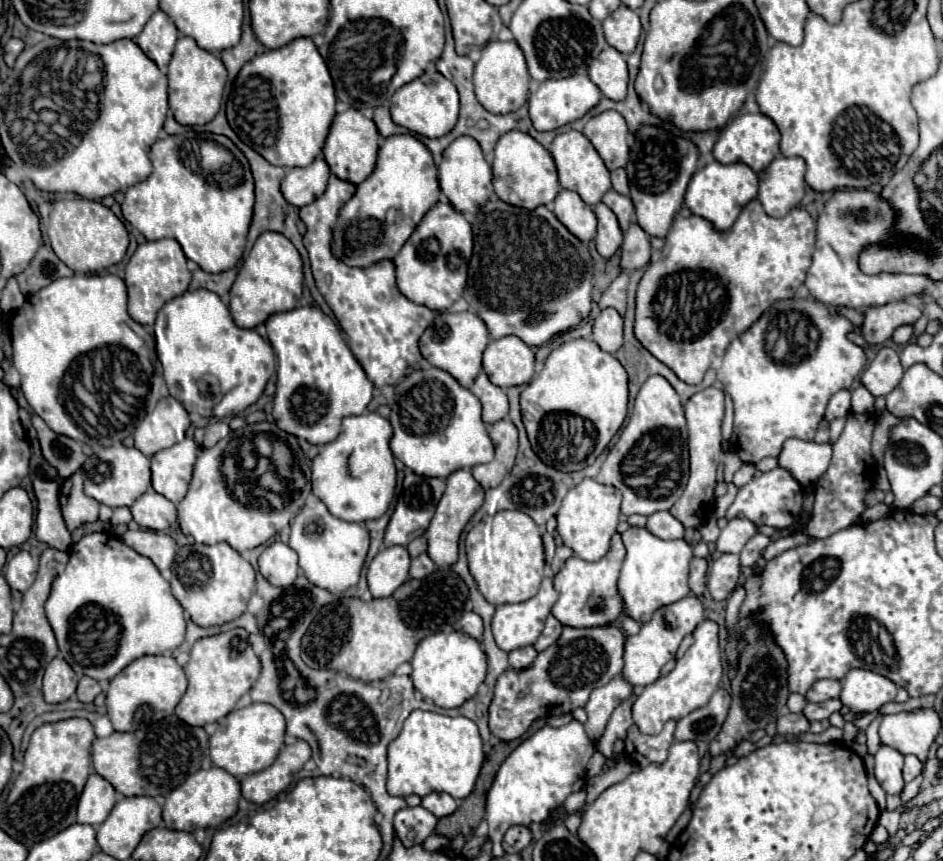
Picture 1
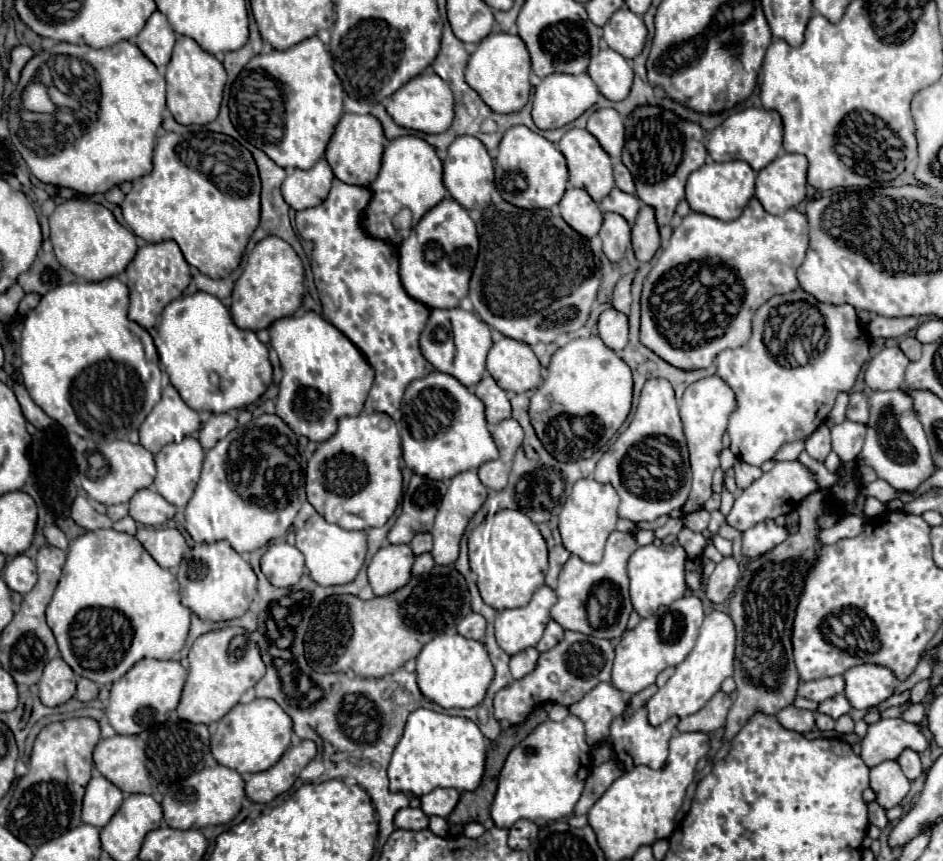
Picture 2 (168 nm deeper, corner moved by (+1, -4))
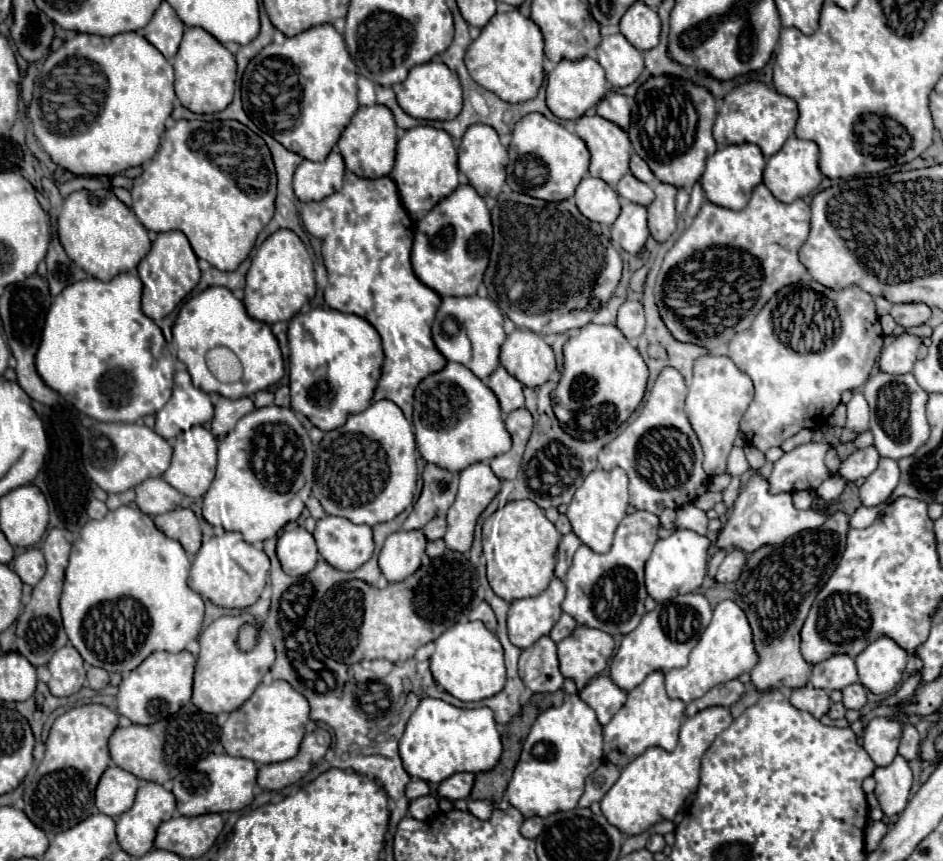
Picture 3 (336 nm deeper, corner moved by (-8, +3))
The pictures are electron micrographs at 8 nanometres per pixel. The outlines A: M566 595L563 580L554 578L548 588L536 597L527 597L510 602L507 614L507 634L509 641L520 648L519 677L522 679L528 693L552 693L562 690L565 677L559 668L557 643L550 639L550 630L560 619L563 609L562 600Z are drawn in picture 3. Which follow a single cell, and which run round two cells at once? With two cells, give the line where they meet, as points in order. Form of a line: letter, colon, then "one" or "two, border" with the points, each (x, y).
A: two, border (548, 636), (541, 636), (521, 650)

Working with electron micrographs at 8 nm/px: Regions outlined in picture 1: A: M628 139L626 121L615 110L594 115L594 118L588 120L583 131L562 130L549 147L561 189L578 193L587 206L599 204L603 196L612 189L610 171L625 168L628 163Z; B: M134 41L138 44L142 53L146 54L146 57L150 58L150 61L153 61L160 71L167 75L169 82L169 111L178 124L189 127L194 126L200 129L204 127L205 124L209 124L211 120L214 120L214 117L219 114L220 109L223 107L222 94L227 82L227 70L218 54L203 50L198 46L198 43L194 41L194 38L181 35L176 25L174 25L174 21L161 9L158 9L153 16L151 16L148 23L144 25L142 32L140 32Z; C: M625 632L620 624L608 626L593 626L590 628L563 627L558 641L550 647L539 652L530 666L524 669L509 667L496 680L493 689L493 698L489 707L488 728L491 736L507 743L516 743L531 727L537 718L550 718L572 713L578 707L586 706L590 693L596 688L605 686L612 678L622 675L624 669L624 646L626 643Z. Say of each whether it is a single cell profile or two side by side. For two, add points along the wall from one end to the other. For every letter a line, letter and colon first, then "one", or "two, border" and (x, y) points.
A: two, border (583, 131), (583, 135), (609, 171)
B: two, border (180, 34), (176, 38), (166, 73)
C: one

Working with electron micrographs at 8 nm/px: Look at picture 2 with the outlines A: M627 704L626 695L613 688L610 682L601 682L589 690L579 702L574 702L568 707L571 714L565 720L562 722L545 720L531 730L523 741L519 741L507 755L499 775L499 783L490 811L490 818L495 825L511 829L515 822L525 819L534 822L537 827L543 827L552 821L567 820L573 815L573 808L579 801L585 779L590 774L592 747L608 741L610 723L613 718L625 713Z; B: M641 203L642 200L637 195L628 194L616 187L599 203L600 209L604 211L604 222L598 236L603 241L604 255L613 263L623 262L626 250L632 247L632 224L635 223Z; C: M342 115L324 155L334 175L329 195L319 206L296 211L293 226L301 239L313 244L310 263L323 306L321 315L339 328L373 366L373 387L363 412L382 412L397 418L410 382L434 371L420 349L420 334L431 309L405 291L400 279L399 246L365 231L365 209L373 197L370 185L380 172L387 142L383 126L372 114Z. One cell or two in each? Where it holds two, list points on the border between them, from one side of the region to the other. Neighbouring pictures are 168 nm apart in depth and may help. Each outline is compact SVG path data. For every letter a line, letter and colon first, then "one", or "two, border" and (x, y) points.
A: two, border (570, 714), (574, 715), (581, 722), (584, 727), (585, 740), (591, 747)
B: two, border (604, 213), (608, 211), (618, 213), (631, 225)
C: two, border (334, 177), (336, 176), (346, 183), (369, 187)

